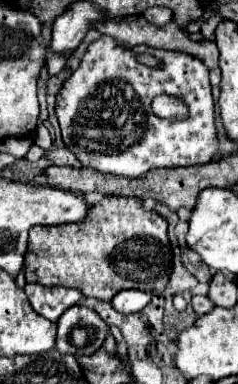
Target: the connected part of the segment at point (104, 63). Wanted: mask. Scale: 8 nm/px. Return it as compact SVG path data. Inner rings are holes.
M100 37L90 43L80 67L62 83L56 95L56 117L64 145L84 167L100 173L142 177L150 169L192 167L220 159L208 67L182 51L164 51L144 44L126 51L112 37ZM143 53L164 61L164 69L138 63L136 56ZM160 93L182 97L190 107L190 117L184 121L156 117L150 103ZM110 99L122 103L110 109Z

